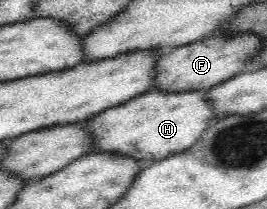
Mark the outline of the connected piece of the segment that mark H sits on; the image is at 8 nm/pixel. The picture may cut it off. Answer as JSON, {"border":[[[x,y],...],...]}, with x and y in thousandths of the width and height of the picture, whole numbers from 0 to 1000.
{"border":[[[566,426],[472,493],[397,522],[333,565],[345,646],[360,656],[345,722],[438,727],[498,746],[543,780],[607,766],[708,713],[813,565],[775,435],[622,445]]]}

